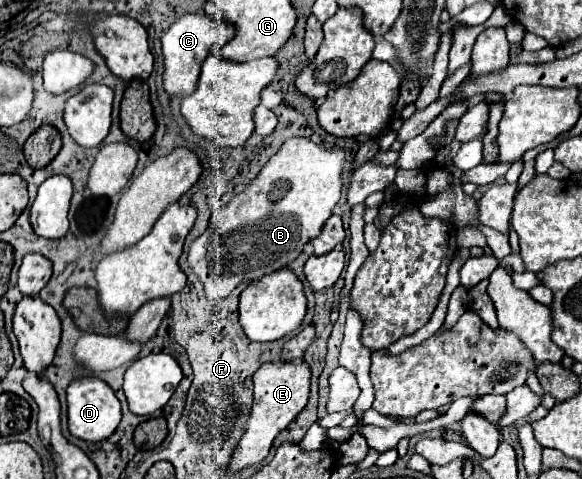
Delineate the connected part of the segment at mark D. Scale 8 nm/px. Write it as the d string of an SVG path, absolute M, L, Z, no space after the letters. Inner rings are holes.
M95 376L75 378L67 388L67 410L69 410L69 432L87 442L105 440L115 432L121 420L121 404L107 382Z

